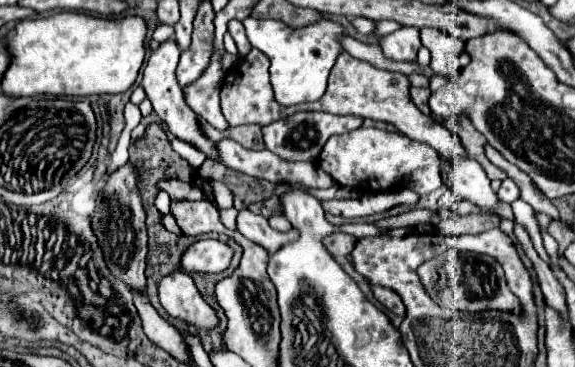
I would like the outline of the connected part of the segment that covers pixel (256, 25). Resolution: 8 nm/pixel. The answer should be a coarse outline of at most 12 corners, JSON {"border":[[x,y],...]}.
{"border":[[245,18],[271,60],[279,104],[315,102],[343,52],[343,26]]}

